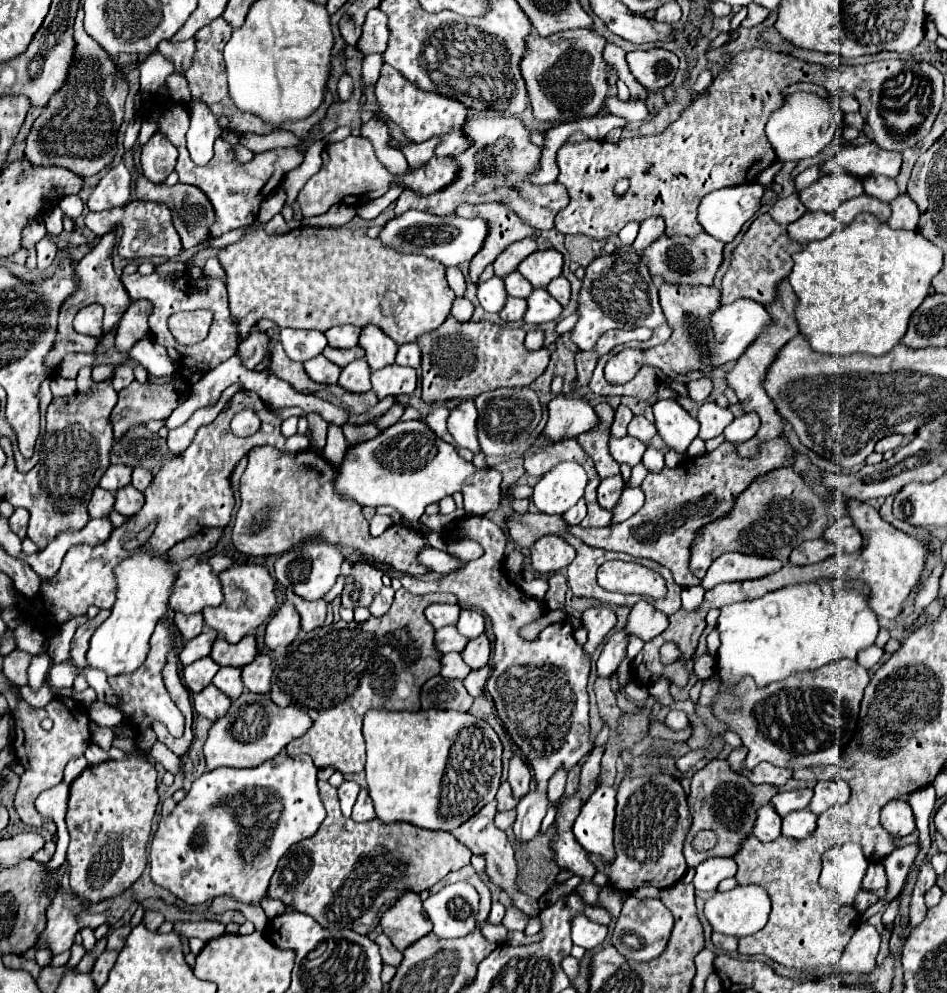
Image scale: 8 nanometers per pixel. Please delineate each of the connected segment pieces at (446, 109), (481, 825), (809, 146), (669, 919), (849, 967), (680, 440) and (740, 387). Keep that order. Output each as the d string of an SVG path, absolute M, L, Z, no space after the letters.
M383 65L383 69L381 69L381 77L375 87L375 97L377 97L381 113L385 117L389 117L395 125L399 125L403 135L413 143L426 141L437 133L447 133L449 129L463 129L465 121L471 115L469 109L465 109L461 103L457 103L453 99L445 99L437 93L417 91L411 83L407 83L399 75L397 69L393 69L389 65Z
M497 801L487 803L477 815L473 815L473 819L469 819L469 821L463 823L461 827L457 827L457 829L453 831L453 837L457 837L457 841L461 841L463 845L467 845L473 855L483 855L483 857L485 857L485 873L487 873L489 881L495 883L497 887L501 887L501 889L509 895L511 903L513 903L519 911L523 911L527 917L537 917L537 915L539 915L537 899L533 899L533 897L529 897L529 895L525 895L525 893L521 893L521 891L517 889L517 883L515 883L515 877L517 877L517 863L515 863L515 857L513 857L513 847L511 847L511 843L507 841L505 833L493 825L495 805L497 805Z
M793 93L785 97L785 103L767 121L769 143L781 161L791 161L791 157L799 157L795 161L801 161L805 157L815 157L831 143L835 131L837 131L837 121L831 115L829 101L813 93Z
M629 897L627 903L623 903L621 915L615 921L611 941L613 941L613 947L625 959L649 961L649 959L655 959L655 955L661 955L661 951L665 949L665 943L669 941L671 929L673 929L673 915L659 899Z
M861 923L853 933L849 945L845 947L845 953L841 959L841 971L843 973L873 971L875 957L879 953L879 943L881 943L879 931L869 923Z
M675 399L657 401L653 405L653 415L663 441L677 453L685 453L699 433L699 423Z
M783 279L777 285L777 295L773 299L771 305L765 305L769 317L771 317L771 325L745 349L745 353L737 359L735 367L725 375L725 383L737 393L739 403L745 411L757 411L761 417L761 427L759 427L759 435L753 441L741 443L737 451L741 451L741 455L753 455L755 449L759 447L759 443L775 439L777 435L783 433L783 417L777 413L777 409L773 407L773 401L765 395L765 389L761 387L761 375L765 375L765 367L771 363L773 355L777 355L779 347L783 347L789 339L793 339L799 331L797 325L793 323L793 307L795 307L795 299L793 299L793 289L789 287L789 279Z

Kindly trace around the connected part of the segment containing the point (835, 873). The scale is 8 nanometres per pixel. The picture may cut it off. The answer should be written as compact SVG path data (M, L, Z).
M843 843L843 845L835 845L831 849L827 849L821 857L821 887L825 887L831 897L839 903L839 905L853 905L855 903L855 895L861 891L861 881L865 877L869 859L863 855L861 845L857 843Z

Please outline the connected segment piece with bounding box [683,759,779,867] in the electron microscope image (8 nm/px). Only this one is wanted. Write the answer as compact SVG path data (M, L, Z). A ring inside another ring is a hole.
M713 759L701 771L697 771L691 779L691 793L687 797L693 815L693 825L683 847L687 867L697 867L709 857L733 857L737 853L737 847L741 847L741 839L751 835L757 807L761 807L761 803L769 803L777 791L777 787L753 787L745 777L733 775L725 759ZM701 829L713 829L717 833L717 845L709 851L699 853L691 847L691 841Z

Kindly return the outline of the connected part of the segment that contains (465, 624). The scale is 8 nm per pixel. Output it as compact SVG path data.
M463 609L461 615L459 615L459 621L457 621L457 631L467 637L467 639L475 639L479 637L483 631L485 631L485 619L479 611L475 609Z

